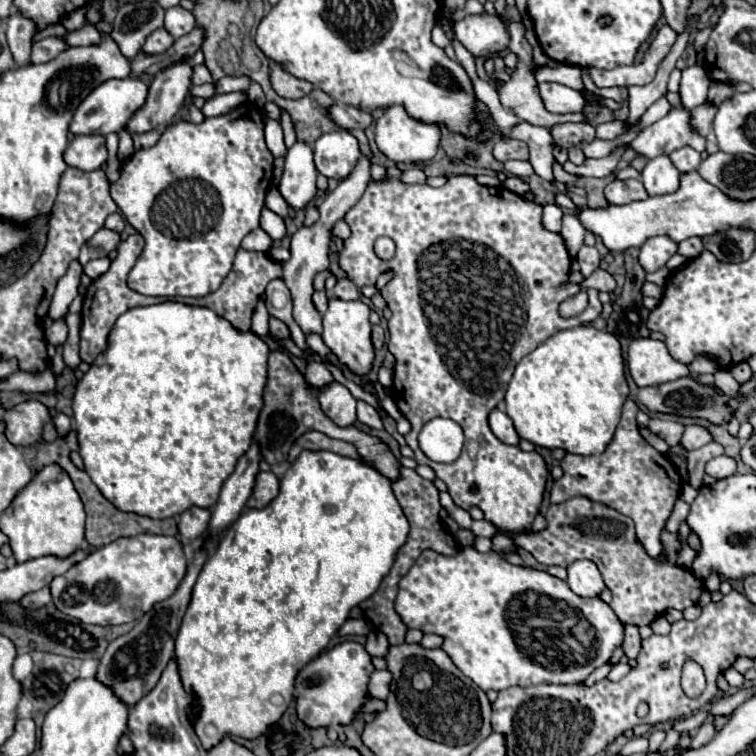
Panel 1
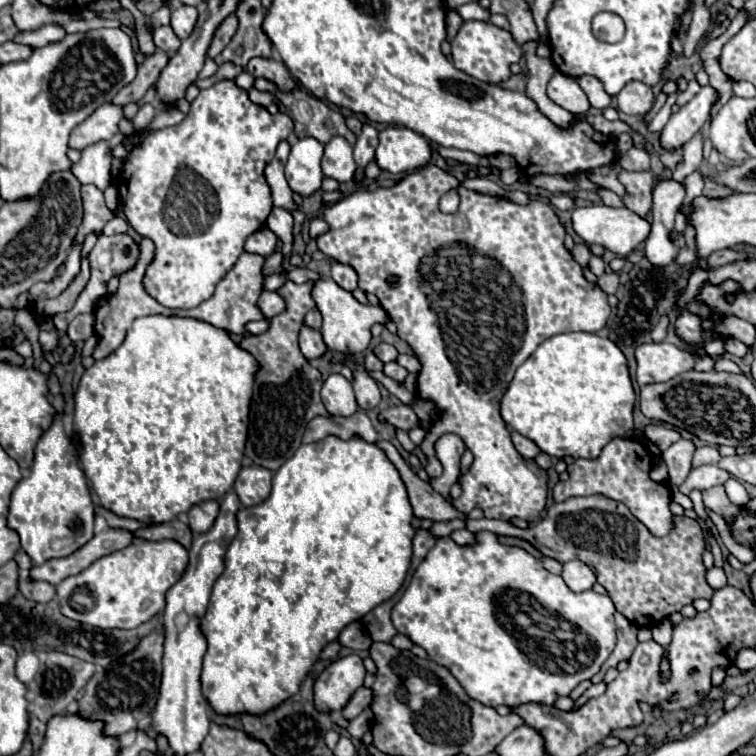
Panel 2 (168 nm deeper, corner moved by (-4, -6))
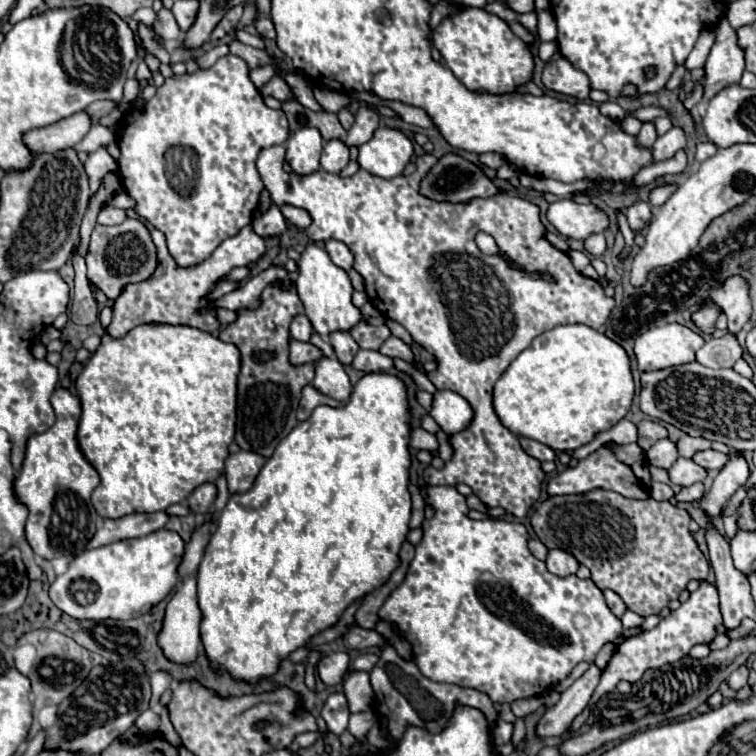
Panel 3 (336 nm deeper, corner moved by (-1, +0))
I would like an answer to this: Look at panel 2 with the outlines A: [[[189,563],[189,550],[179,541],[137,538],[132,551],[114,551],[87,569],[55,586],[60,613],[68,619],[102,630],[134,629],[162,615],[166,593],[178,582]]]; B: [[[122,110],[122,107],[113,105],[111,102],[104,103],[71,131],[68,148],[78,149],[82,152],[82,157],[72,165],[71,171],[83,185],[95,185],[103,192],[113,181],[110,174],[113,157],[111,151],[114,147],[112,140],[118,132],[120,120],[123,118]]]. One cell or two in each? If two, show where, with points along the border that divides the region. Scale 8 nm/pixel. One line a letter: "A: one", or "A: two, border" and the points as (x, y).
A: one
B: two, border (111, 141), (109, 139), (98, 140), (89, 144), (81, 151)

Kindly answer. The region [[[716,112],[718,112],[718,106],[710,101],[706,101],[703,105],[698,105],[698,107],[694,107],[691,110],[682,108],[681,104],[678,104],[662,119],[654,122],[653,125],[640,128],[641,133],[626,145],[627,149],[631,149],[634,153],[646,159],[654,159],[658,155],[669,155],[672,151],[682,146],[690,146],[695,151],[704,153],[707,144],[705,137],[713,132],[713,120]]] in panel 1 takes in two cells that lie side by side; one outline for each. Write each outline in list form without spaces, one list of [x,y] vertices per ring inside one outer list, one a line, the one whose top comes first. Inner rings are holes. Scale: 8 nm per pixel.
[[[710,101],[691,109],[692,131],[704,138],[713,132],[713,120],[718,112],[718,106]]]
[[[681,104],[673,107],[653,125],[640,130],[641,133],[626,146],[627,149],[646,159],[654,159],[658,155],[669,155],[682,146],[693,147],[700,153],[706,151],[706,138],[692,131],[691,110],[682,108]]]

